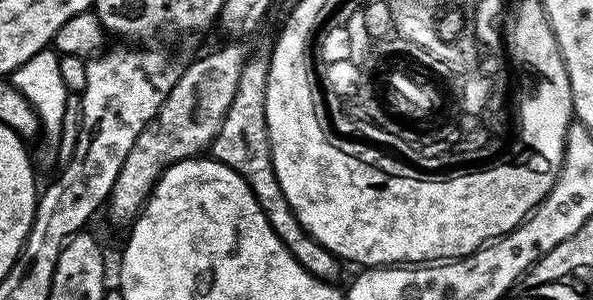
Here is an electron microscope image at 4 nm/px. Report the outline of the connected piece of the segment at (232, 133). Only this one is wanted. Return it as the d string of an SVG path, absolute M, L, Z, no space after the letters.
M262 54L247 60L242 69L242 77L238 77L238 89L234 93L234 101L230 101L230 109L222 121L222 129L214 137L210 148L211 158L222 165L234 169L250 185L258 205L262 205L262 213L266 213L266 221L270 221L270 229L278 233L278 241L290 249L294 261L306 269L314 277L327 283L339 284L341 260L331 255L316 238L300 224L294 209L290 209L290 201L286 201L286 193L282 193L282 185L278 185L278 177L272 164L272 146L268 140L266 125L266 81L268 80L268 61Z

